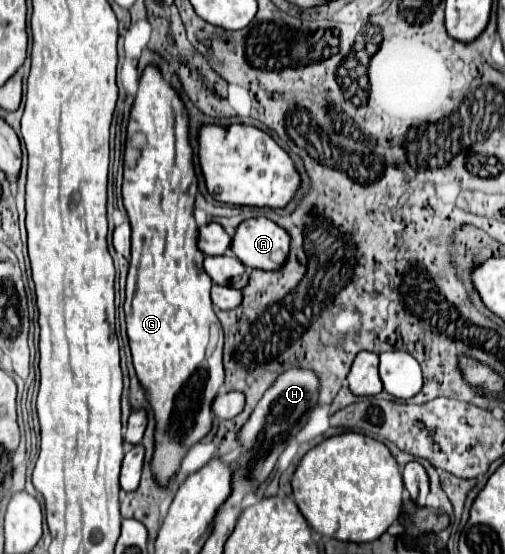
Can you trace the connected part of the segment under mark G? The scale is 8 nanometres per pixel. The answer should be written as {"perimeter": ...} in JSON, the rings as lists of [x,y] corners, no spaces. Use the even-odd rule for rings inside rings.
{"perimeter":[[[149,65],[141,75],[127,131],[129,139],[135,133],[143,133],[145,145],[141,149],[133,149],[133,145],[127,145],[125,151],[123,203],[129,215],[133,241],[123,309],[133,365],[155,417],[155,451],[151,459],[151,473],[159,487],[169,487],[187,451],[197,445],[213,427],[211,403],[217,397],[225,379],[223,329],[213,311],[213,303],[209,297],[211,279],[203,271],[203,253],[197,247],[199,231],[193,219],[197,177],[193,169],[193,151],[189,145],[187,109],[175,89],[161,77],[159,69],[153,65]]]}

